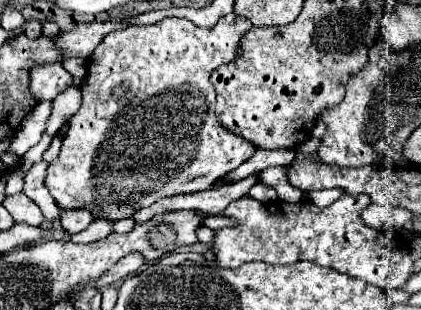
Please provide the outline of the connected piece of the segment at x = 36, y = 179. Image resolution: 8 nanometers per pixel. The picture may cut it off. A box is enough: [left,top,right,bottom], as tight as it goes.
[24,159,60,223]

